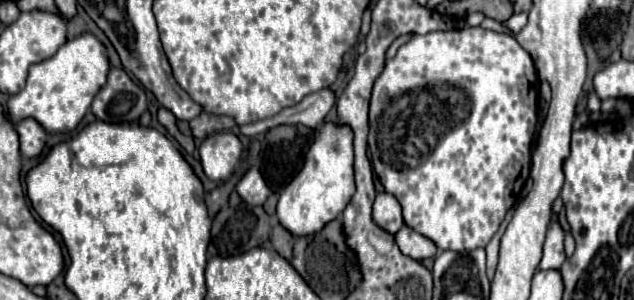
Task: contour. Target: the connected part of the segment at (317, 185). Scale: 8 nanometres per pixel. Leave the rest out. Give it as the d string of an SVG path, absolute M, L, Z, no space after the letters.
M326 123L316 129L316 139L306 153L306 165L302 167L302 173L298 173L298 177L294 177L294 181L290 181L280 193L276 207L280 225L294 237L306 237L322 231L330 221L334 221L354 195L352 163L352 131L348 127Z

